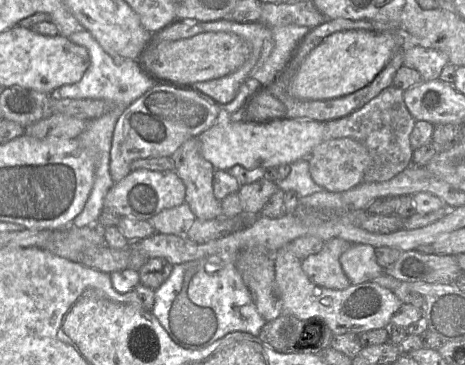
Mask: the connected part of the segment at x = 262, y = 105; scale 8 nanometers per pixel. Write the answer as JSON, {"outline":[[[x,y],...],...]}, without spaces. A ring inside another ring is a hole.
{"outline":[[[345,18],[327,19],[304,36],[293,53],[288,65],[280,73],[271,85],[265,87],[245,106],[243,112],[243,121],[249,123],[263,123],[274,119],[311,119],[319,122],[327,122],[342,118],[360,109],[368,101],[376,97],[385,88],[392,85],[393,77],[396,71],[403,65],[403,49],[399,43],[398,50],[394,56],[385,65],[385,67],[376,75],[376,77],[365,87],[342,97],[329,100],[299,100],[290,95],[290,83],[297,74],[300,66],[306,57],[323,41],[327,36],[341,31],[366,30],[374,32],[391,31],[394,32],[392,24],[383,23],[374,20],[349,20]]]}

